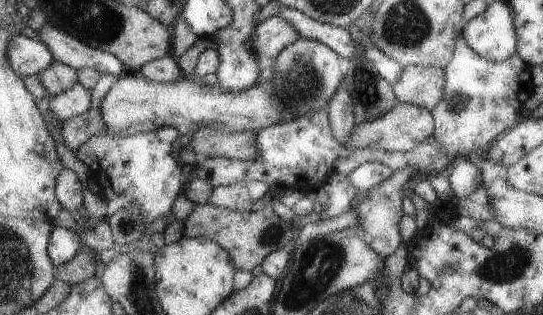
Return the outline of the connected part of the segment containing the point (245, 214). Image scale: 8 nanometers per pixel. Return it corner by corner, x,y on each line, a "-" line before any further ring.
266,195
258,200
249,210
223,208
210,202
198,204
185,219
182,237
204,238
221,245
230,254
237,269
252,271
272,252
292,245
298,229
293,221
282,219
274,211
273,195

